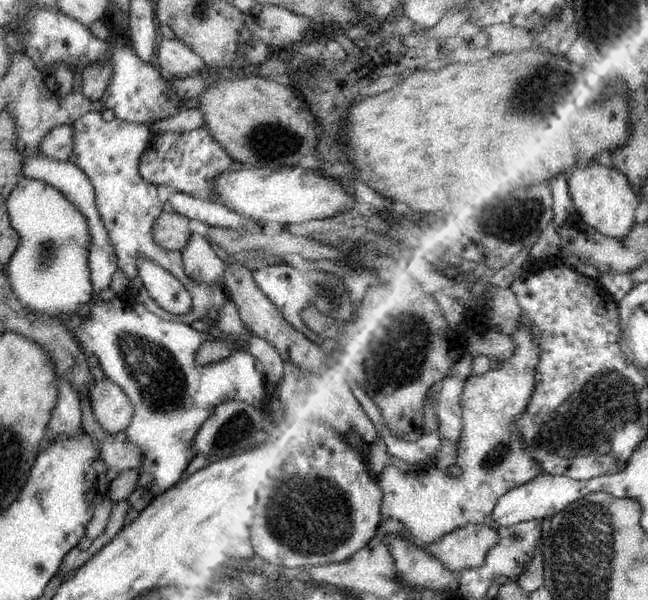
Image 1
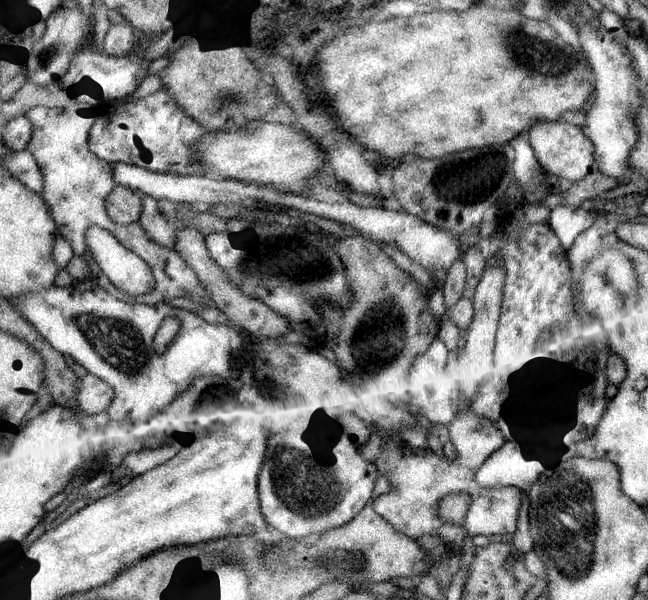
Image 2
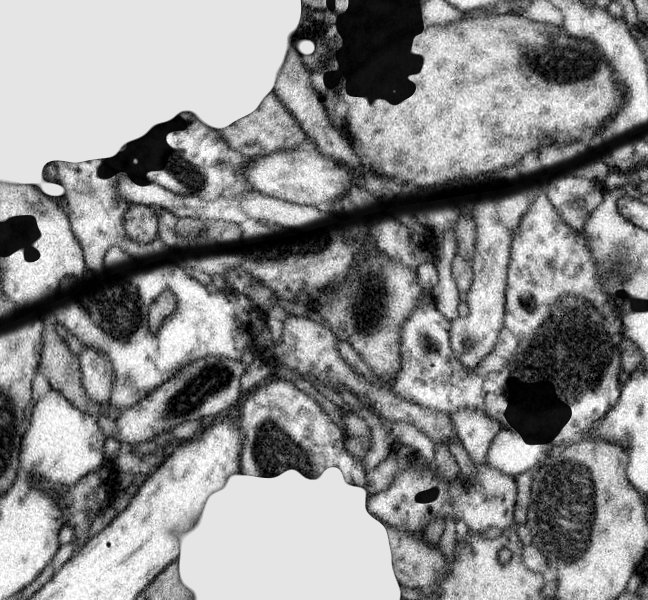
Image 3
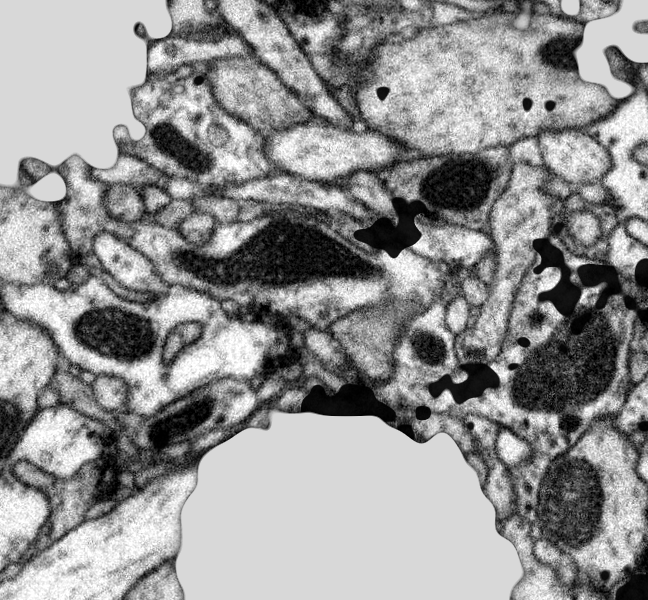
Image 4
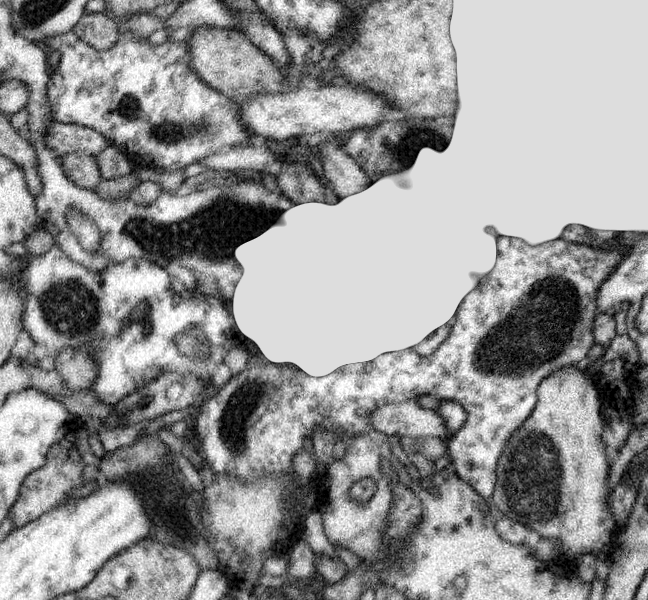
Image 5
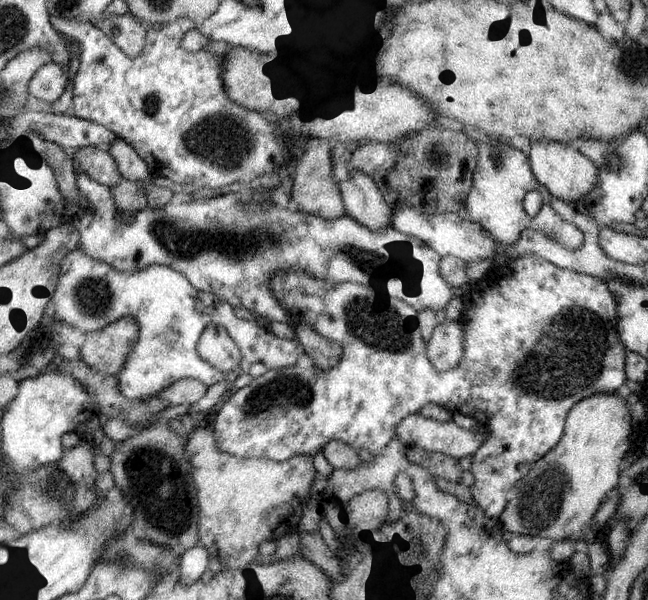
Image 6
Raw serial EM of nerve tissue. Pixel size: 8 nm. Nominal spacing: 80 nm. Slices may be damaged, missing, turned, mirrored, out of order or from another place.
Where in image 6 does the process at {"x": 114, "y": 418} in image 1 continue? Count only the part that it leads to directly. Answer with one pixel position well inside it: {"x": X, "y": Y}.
{"x": 106, "y": 350}

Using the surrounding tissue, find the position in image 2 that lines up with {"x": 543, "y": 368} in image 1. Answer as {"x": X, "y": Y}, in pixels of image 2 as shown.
{"x": 495, "y": 337}

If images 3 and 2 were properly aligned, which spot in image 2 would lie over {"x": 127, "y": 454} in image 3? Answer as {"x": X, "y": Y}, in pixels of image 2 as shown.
{"x": 133, "y": 448}

